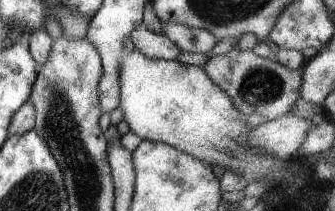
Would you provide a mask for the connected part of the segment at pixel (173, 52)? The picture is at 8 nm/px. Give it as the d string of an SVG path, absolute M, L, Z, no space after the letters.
M142 24L131 32L130 38L133 40L135 49L143 52L147 58L176 61L182 53L164 33L151 32Z

